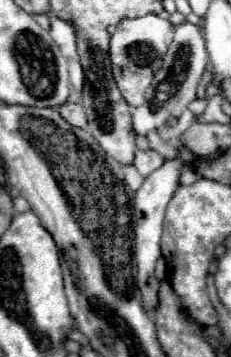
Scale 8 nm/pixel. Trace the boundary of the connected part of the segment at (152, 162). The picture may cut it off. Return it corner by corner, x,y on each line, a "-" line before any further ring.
137,150
137,154
135,154
135,168
139,170
141,176
149,176
153,170
161,168
163,162
165,162
165,158
153,150
147,150
147,152

